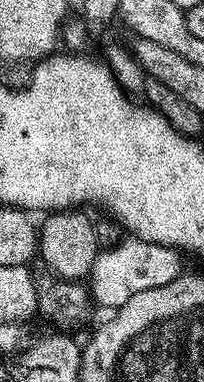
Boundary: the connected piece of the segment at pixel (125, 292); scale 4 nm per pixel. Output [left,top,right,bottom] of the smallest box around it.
[90,236,182,308]

